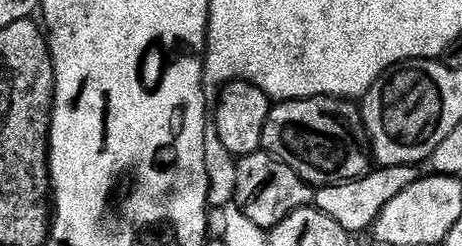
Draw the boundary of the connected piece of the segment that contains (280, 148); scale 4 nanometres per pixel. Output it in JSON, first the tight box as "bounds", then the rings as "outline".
{"bounds":[262,96,372,186],"outline":[[[313,96],[275,103],[268,122],[264,122],[262,148],[292,166],[311,186],[356,180],[372,168],[361,107],[354,100],[343,100],[340,96]]]}

